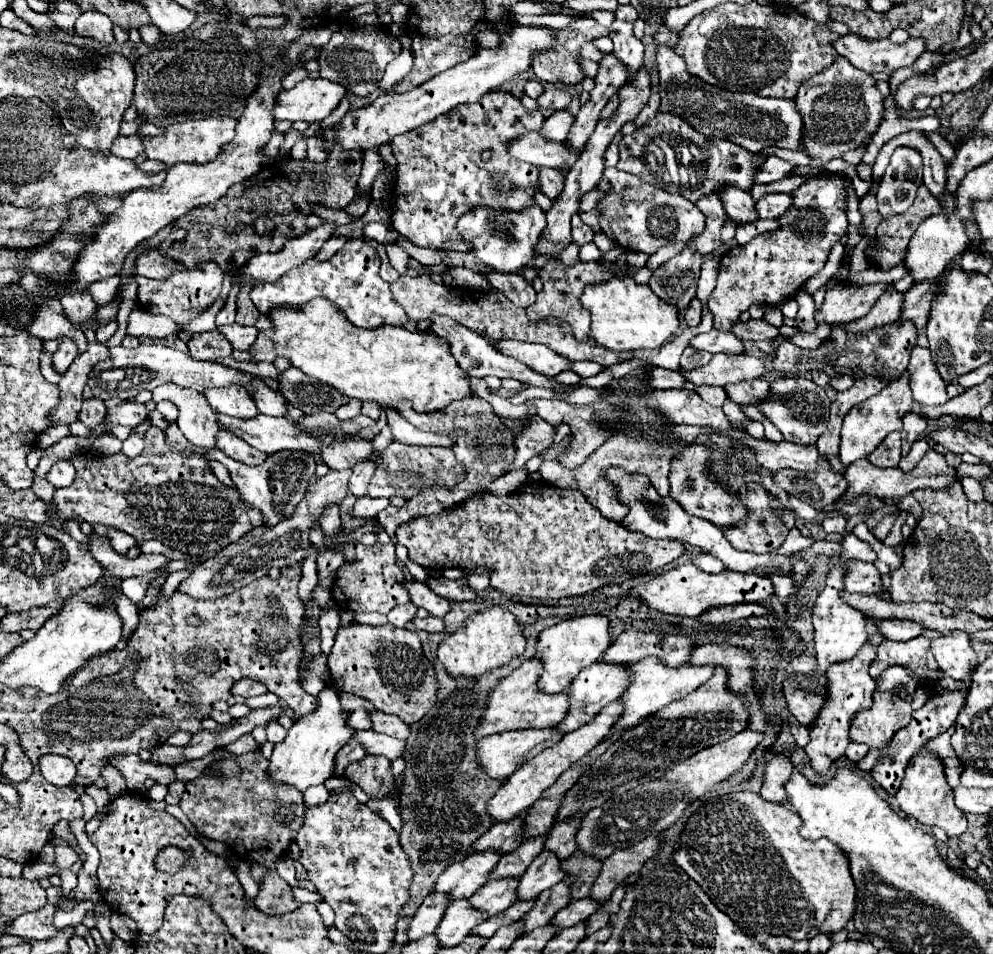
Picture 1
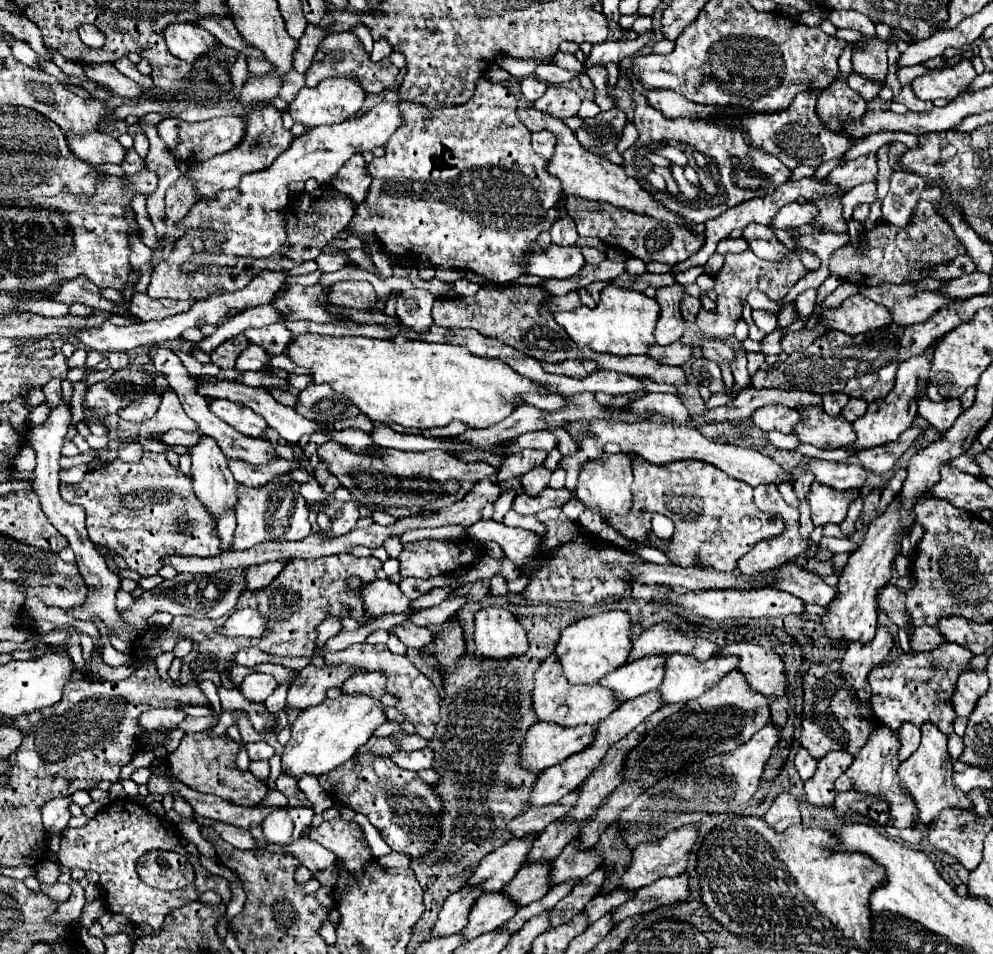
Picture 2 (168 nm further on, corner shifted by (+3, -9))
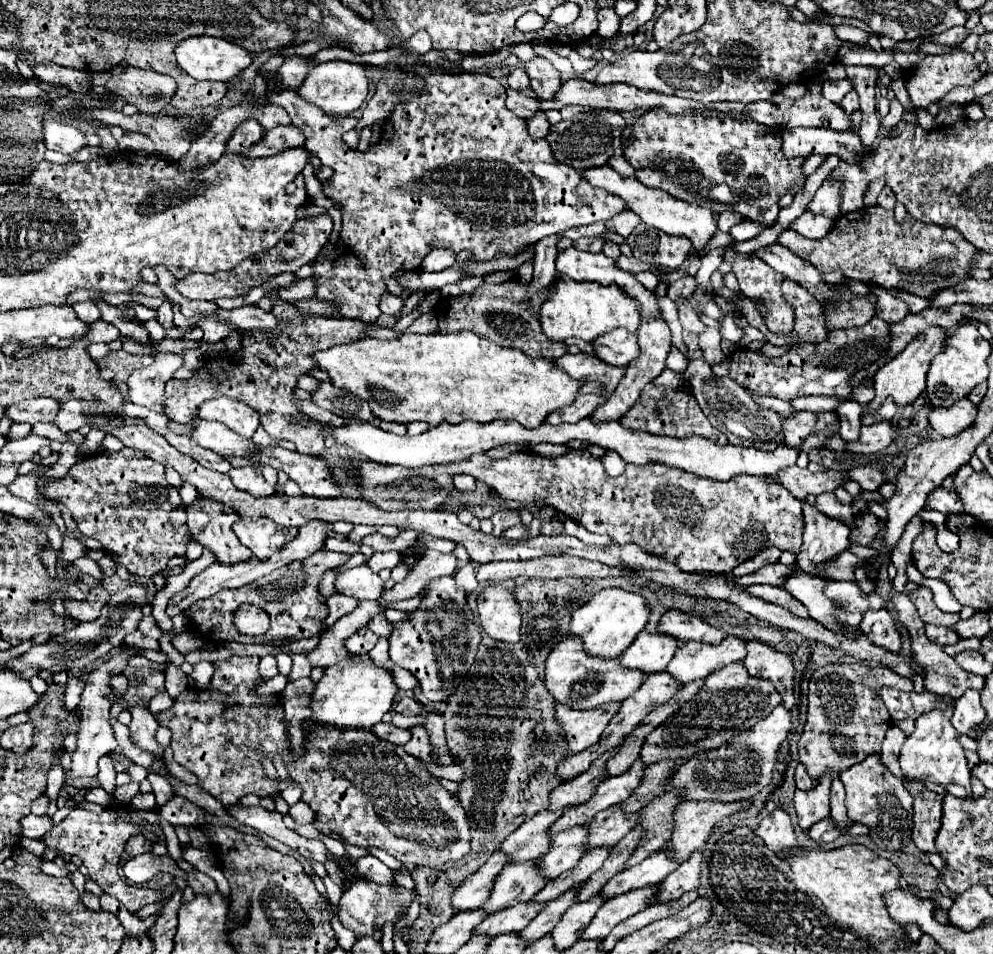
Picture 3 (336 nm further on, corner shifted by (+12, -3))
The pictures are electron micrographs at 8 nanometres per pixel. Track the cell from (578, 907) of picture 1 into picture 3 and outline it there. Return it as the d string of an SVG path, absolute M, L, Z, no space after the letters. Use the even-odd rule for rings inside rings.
M665 849L649 855L643 863L625 869L623 873L615 875L601 891L601 895L605 895L607 899L621 895L625 891L637 889L637 887L647 887L653 883L661 883L673 869L677 869L679 863L673 861L669 857L669 853Z

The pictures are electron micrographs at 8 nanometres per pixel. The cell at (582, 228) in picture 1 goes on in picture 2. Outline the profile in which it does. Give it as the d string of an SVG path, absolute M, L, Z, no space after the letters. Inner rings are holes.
M580 247L580 251L582 251L582 255L584 255L584 259L588 263L600 263L600 261L606 259L606 253L602 253L602 251L594 249L594 247Z

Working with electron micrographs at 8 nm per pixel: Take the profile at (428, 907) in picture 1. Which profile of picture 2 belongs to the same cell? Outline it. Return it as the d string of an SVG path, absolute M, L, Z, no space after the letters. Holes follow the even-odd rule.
M462 887L460 891L446 897L438 911L438 919L434 927L430 929L430 937L448 937L462 931L462 925L466 925L466 913L470 913L470 905L482 895L478 889Z

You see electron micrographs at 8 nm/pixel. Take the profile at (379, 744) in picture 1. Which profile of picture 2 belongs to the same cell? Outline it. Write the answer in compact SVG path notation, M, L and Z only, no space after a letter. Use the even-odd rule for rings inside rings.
M418 749L418 751L396 751L390 755L390 759L408 771L420 771L420 769L430 769L432 767L432 749Z

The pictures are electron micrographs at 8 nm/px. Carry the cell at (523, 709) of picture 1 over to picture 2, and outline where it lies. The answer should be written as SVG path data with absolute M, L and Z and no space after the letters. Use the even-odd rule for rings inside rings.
M550 655L544 659L534 675L534 687L532 687L532 713L536 721L548 721L562 727L570 725L594 725L602 721L606 715L614 711L618 701L614 701L612 693L608 689L602 689L600 685L570 685L562 677L562 667L558 665L558 657Z

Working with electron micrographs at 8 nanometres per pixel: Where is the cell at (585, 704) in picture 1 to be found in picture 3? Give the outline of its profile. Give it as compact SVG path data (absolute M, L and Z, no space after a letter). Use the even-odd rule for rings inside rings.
M641 631L631 647L621 655L625 667L641 669L645 673L663 671L679 649L679 641L669 633L649 633Z

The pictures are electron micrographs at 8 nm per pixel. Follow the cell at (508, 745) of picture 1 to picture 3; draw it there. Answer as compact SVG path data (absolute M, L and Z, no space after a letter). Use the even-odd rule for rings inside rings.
M557 703L557 723L563 727L567 733L567 745L571 753L585 751L587 747L595 745L609 721L615 717L619 711L621 703L605 703L593 709L571 709L565 707L563 703Z

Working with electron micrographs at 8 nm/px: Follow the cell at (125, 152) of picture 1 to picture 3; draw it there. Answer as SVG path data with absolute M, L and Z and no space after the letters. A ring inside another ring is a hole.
M51 119L43 121L43 141L47 149L65 155L71 155L81 147L85 147L85 135L77 127Z

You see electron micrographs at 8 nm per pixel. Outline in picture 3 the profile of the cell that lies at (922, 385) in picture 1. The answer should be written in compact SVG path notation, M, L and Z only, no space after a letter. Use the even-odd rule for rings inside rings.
M959 399L953 403L953 407L931 407L929 413L929 425L935 433L941 437L953 437L965 429L969 429L975 423L977 417L977 405L969 399Z

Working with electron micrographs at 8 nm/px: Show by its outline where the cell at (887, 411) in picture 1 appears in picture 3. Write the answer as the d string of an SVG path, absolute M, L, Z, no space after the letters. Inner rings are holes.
M929 327L921 335L917 335L917 339L913 339L901 351L901 355L897 355L897 359L889 361L885 367L881 367L873 377L873 381L875 381L875 399L869 405L865 405L865 411L875 411L875 407L881 407L881 403L887 397L893 397L893 401L897 403L899 409L903 409L909 403L913 403L921 395L921 391L925 389L925 377L927 377L929 365L931 365L933 357L945 349L945 339L947 339L945 329Z

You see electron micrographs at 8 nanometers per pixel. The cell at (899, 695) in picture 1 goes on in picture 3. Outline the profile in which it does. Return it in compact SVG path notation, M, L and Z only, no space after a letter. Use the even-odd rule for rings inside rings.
M869 755L869 759L853 765L849 771L843 771L839 779L845 785L847 797L847 815L855 823L869 827L869 837L879 849L887 851L907 851L911 843L911 829L913 829L913 797L903 787L903 781L897 779L889 769L881 763L879 755Z

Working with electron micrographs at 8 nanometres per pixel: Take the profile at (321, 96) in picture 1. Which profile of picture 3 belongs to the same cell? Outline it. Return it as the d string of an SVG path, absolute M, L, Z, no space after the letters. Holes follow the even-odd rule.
M335 59L335 61L327 61L327 63L313 67L307 73L307 77L297 93L301 95L301 99L317 105L327 115L349 115L349 113L357 111L363 105L363 101L367 99L369 79L367 79L363 65Z

